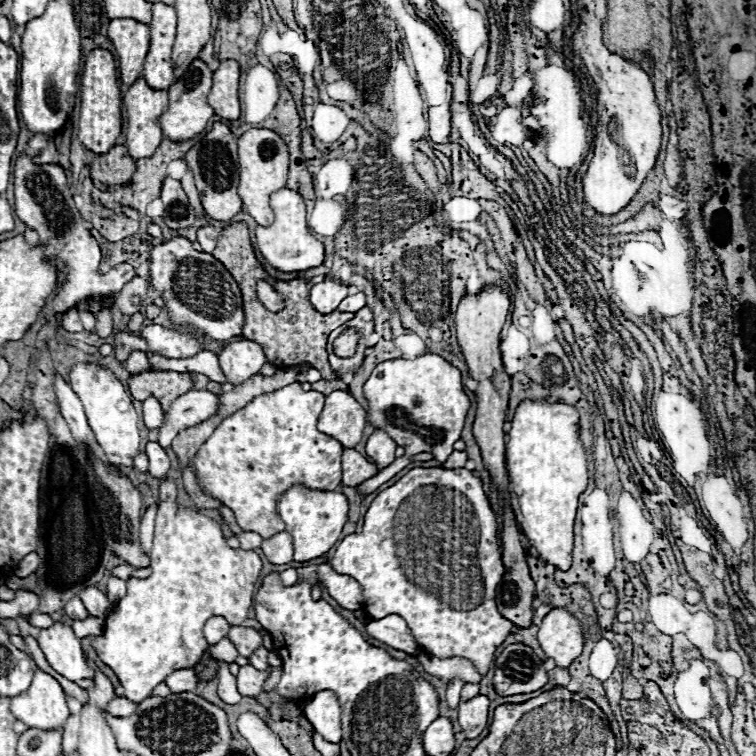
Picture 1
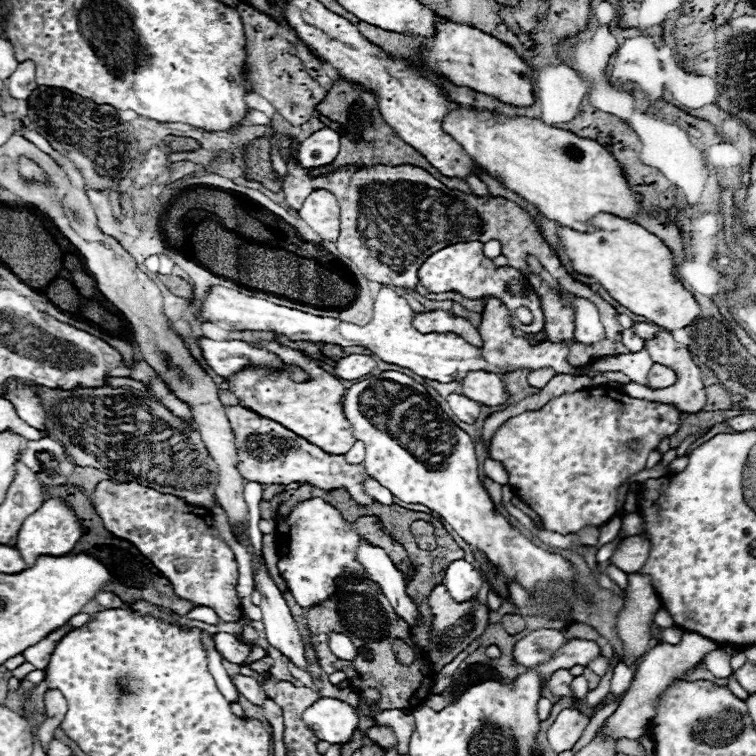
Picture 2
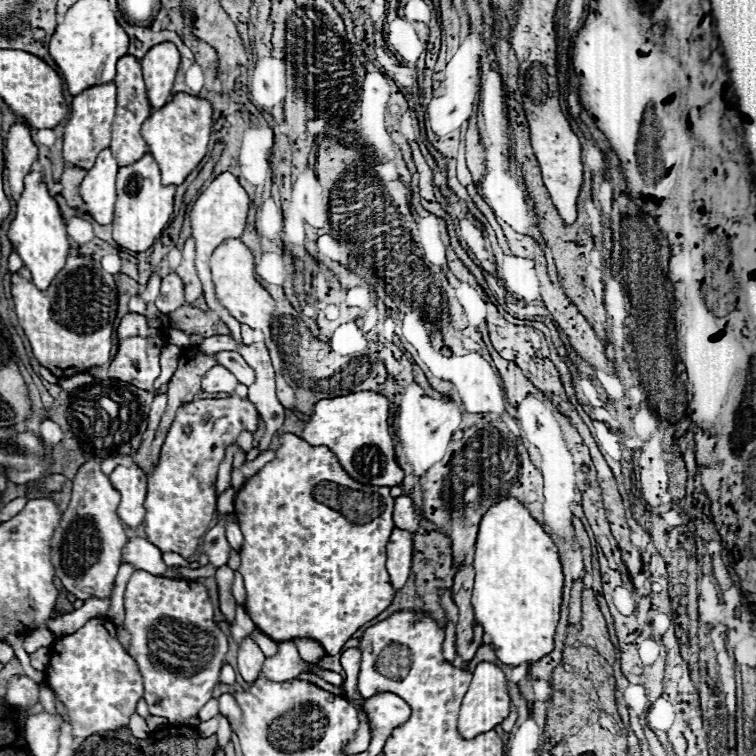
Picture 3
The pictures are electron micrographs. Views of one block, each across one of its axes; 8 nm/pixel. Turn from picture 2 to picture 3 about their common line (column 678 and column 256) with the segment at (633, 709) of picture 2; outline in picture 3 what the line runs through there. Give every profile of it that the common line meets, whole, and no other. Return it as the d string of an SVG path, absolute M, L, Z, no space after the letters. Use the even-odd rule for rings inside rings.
M244 638L238 648L238 670L246 682L254 682L264 664L264 654L252 638Z

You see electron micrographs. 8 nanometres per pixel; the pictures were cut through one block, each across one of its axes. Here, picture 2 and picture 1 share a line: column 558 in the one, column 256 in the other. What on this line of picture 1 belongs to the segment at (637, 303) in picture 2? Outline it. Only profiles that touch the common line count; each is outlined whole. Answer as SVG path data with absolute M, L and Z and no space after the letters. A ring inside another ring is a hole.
M282 188L270 196L270 206L274 210L274 222L270 226L256 228L256 244L262 258L278 272L304 272L316 268L324 262L324 246L306 228L306 208L298 192Z

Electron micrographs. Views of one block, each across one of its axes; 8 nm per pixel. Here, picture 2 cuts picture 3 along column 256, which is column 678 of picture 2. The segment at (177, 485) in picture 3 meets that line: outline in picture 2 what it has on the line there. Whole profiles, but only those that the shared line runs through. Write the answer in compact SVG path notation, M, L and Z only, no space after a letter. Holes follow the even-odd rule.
M608 384L562 394L552 398L542 410L524 412L506 420L490 440L490 458L504 464L508 470L508 484L516 496L524 500L540 518L542 528L558 534L572 534L584 526L602 526L616 512L618 488L628 478L646 468L648 454L658 448L662 436L670 436L680 428L680 412L674 406L630 398ZM644 440L640 448L632 450L630 442Z

